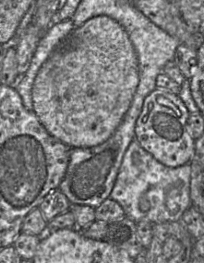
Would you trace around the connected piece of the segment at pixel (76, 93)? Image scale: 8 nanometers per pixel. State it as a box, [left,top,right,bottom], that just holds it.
[32,16,138,148]

